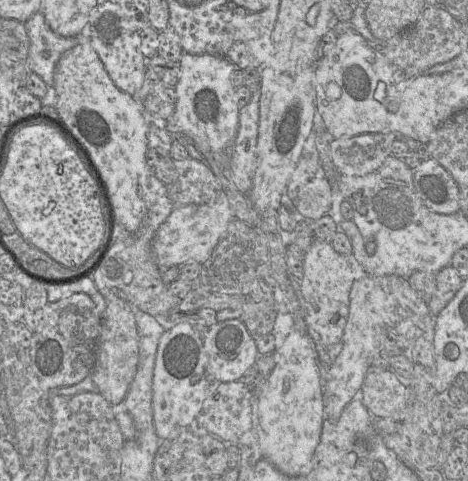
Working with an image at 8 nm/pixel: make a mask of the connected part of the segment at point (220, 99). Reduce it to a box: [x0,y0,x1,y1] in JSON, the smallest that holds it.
[173,52,240,152]

